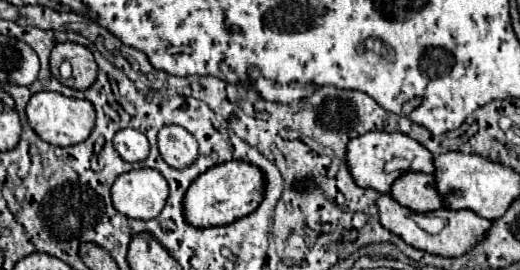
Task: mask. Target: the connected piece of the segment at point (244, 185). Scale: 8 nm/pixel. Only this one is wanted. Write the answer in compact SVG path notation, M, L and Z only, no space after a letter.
M230 161L202 173L184 195L184 219L196 229L230 225L240 217L250 215L262 201L264 175L258 167L244 161Z

